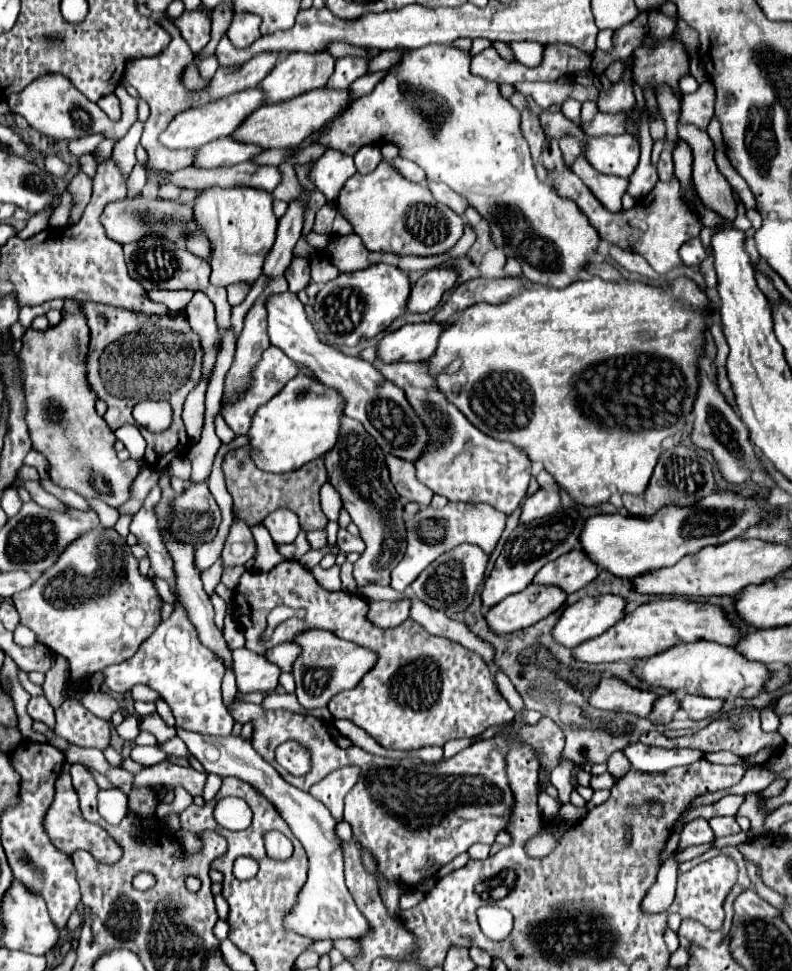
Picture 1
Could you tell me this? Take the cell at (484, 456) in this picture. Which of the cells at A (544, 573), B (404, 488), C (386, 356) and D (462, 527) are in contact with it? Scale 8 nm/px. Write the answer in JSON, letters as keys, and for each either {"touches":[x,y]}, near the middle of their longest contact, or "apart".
{"A":"apart","B":{"touches":[420,481]},"C":{"touches":[399,361]},"D":{"touches":[480,503]}}

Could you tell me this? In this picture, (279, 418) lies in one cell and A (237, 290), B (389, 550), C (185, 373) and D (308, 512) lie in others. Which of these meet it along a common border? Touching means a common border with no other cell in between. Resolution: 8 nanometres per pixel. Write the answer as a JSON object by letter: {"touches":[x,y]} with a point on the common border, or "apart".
{"A":"apart","B":{"touches":[336,437]},"C":"apart","D":{"touches":[263,470]}}

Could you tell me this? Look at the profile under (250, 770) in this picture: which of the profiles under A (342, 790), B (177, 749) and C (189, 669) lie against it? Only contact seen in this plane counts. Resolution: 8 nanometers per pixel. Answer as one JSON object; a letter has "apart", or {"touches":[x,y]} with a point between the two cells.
{"A":{"touches":[324,805]},"B":{"touches":[185,744]},"C":{"touches":[202,734]}}

